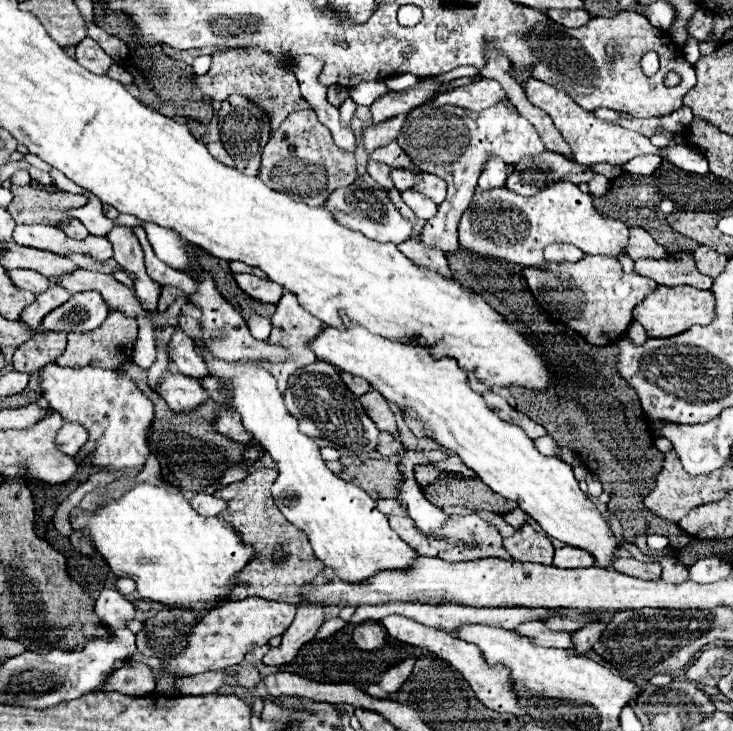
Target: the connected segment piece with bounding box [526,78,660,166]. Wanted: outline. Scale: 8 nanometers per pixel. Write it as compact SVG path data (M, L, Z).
M528 80L526 82L526 96L528 100L542 108L554 122L554 126L560 130L560 134L564 136L564 140L570 144L572 152L574 152L574 160L578 164L596 164L596 162L606 162L606 164L612 164L612 166L620 166L636 156L642 156L642 154L660 154L660 148L652 146L652 142L638 134L638 132L632 132L632 130L626 130L610 120L600 120L594 116L594 112L588 112L584 110L582 106L574 104L574 100L570 100L570 96L566 96L566 92L546 84L546 82L540 82L540 80Z

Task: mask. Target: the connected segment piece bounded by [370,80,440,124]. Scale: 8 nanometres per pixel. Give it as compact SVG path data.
M422 80L418 86L408 88L408 90L402 90L402 92L390 90L386 96L378 98L378 100L370 106L370 112L372 112L374 122L378 124L380 120L388 120L390 116L410 112L412 108L416 108L416 106L424 104L426 100L430 100L430 98L434 96L434 92L436 92L438 86L440 86L438 82Z

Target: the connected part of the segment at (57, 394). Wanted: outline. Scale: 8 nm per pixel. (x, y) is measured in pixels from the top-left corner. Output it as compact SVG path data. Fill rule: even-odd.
M48 364L40 370L40 386L52 410L60 412L66 422L86 426L90 438L76 456L78 462L88 458L92 464L106 470L144 466L150 454L148 432L154 420L154 404L126 372L110 372L96 366L74 370Z

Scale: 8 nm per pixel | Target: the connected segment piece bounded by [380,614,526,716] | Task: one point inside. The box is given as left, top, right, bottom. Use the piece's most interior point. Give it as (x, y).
(492, 687)

